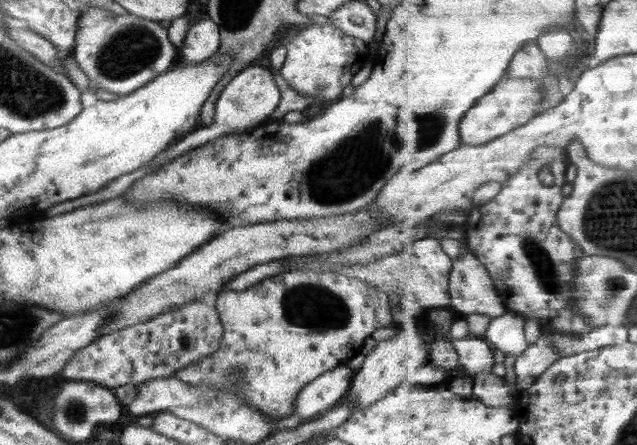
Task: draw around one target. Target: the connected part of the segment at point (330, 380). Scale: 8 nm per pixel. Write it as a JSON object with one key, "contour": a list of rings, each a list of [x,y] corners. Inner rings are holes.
{"contour":[[[344,364],[319,375],[301,388],[293,414],[307,421],[329,410],[345,398],[354,376],[355,371]]]}

